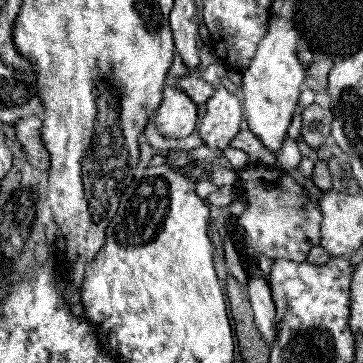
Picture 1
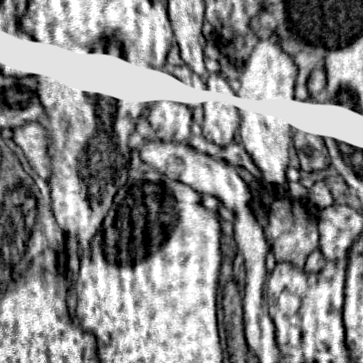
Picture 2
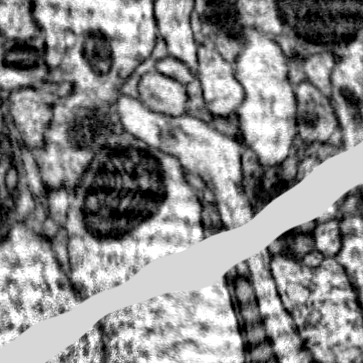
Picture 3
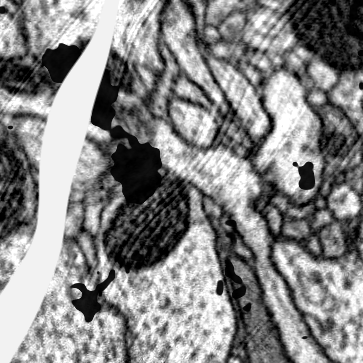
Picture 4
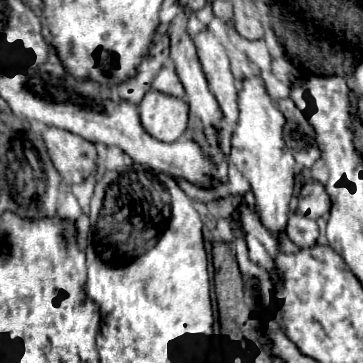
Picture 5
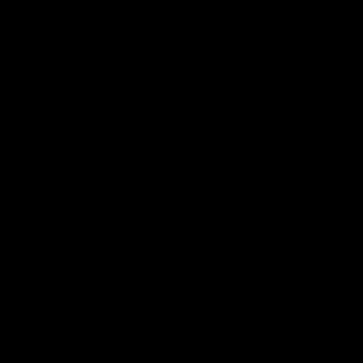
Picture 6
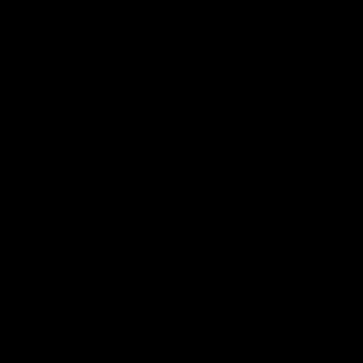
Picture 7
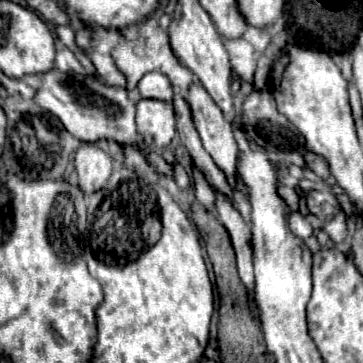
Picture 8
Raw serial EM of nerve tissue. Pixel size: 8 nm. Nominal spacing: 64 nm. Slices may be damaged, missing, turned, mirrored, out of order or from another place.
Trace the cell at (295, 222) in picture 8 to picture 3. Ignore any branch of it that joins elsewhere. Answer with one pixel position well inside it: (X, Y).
(314, 259)

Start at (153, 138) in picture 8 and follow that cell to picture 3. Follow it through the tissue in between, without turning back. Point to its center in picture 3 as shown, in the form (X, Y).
(163, 96)

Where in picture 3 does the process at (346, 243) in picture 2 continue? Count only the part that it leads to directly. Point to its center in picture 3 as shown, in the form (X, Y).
(327, 237)

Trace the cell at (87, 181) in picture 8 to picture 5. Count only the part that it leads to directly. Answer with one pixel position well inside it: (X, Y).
(72, 157)

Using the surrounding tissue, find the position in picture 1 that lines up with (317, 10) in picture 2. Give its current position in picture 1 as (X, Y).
(322, 23)

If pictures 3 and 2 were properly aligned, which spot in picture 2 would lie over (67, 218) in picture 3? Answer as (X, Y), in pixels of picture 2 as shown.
(78, 249)

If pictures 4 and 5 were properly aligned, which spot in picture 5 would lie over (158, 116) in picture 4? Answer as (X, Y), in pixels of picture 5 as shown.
(131, 106)

